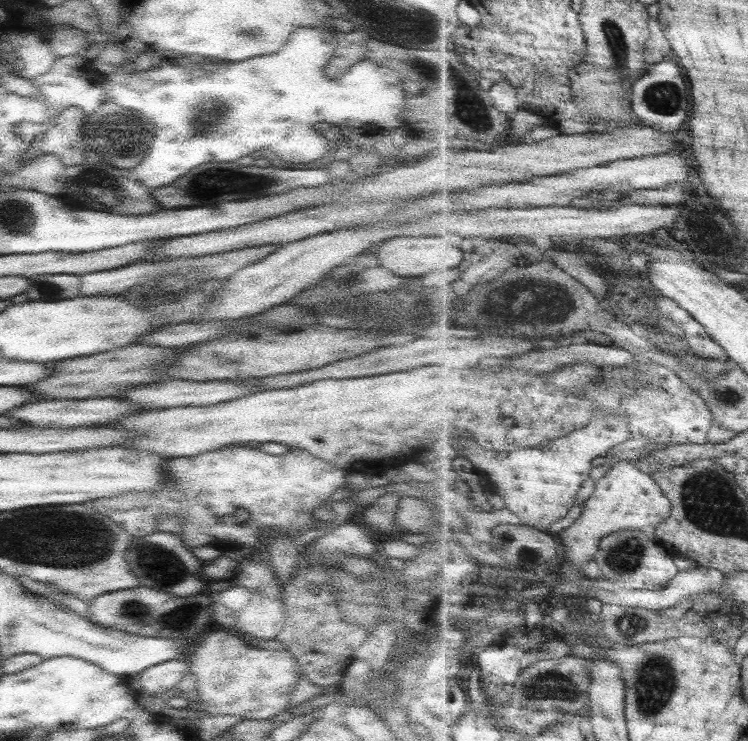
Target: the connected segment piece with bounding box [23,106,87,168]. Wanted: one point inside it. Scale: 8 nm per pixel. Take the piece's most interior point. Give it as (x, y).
(66, 139)

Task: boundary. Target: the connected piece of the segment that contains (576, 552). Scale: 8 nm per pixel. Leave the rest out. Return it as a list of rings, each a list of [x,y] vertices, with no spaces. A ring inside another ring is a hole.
[[[621,461],[596,482],[595,491],[584,502],[580,518],[557,536],[567,560],[573,567],[583,570],[588,562],[596,560],[606,537],[623,530],[639,530],[650,538],[657,538],[658,527],[672,513],[673,502],[657,479],[638,469],[636,463]]]

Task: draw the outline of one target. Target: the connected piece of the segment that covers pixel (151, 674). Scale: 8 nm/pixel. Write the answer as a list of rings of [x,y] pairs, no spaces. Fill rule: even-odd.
[[[173,658],[172,660],[150,666],[150,668],[145,668],[133,680],[143,694],[161,696],[167,690],[177,687],[178,683],[188,672],[188,659]]]

